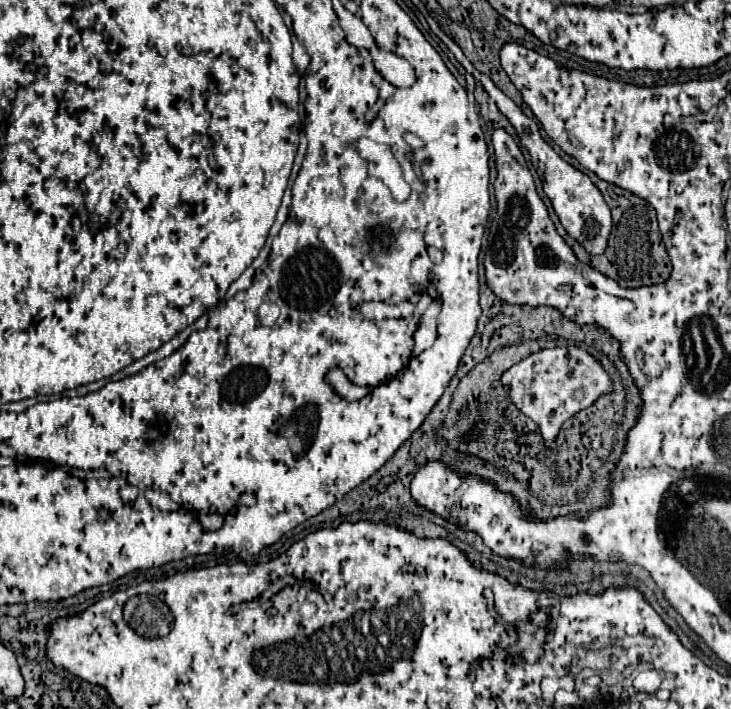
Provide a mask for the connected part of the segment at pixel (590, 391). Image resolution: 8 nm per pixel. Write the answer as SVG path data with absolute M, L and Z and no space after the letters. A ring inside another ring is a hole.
M555 347L533 353L507 370L501 377L501 383L509 387L511 401L539 425L541 435L545 439L545 449L555 449L559 427L569 417L591 407L601 395L613 393L613 381L611 377L607 377L607 371L601 367L599 361L595 361L587 351L579 347ZM553 407L555 413L551 413Z

